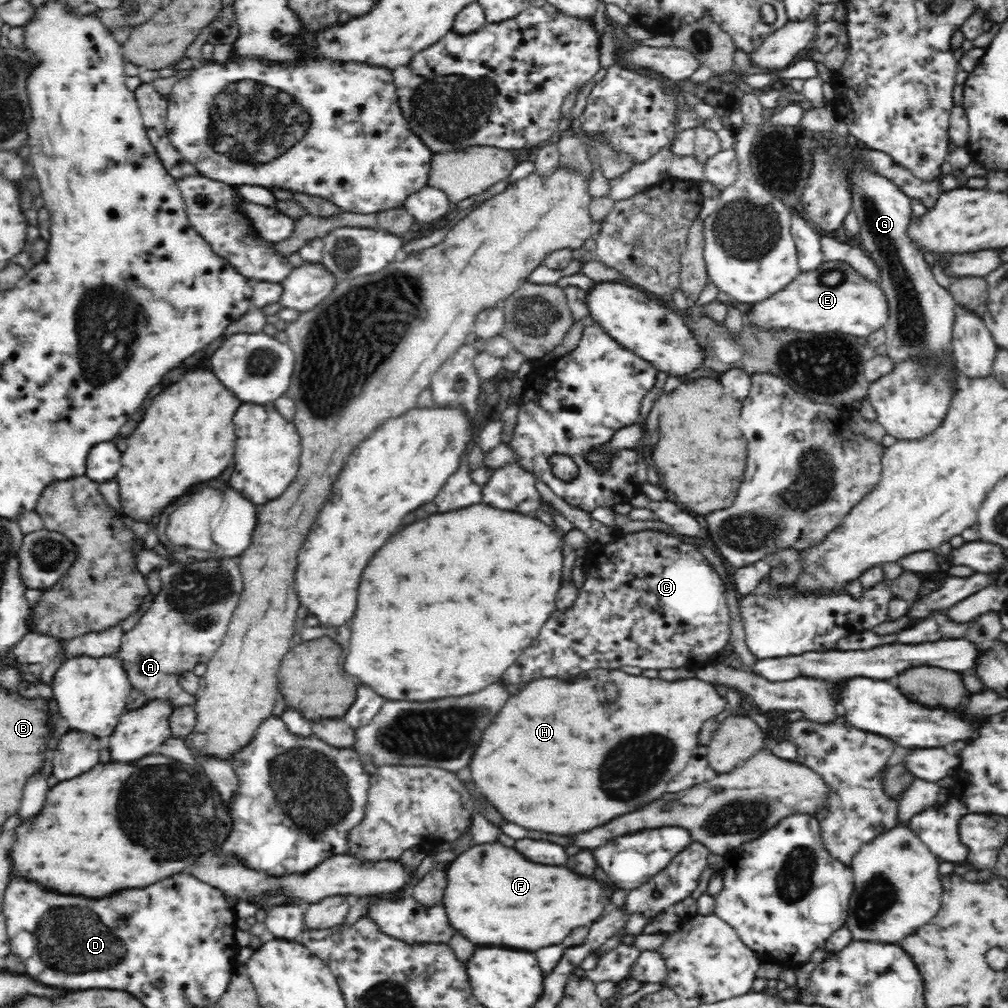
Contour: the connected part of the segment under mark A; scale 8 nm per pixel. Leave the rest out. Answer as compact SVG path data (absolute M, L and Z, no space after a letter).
M223 556L223 559L194 559L190 564L184 561L184 564L162 565L159 578L160 592L155 595L152 605L146 608L142 618L136 622L136 626L123 634L120 648L114 656L126 673L131 687L143 694L146 703L152 700L166 700L175 709L194 704L196 696L193 697L182 688L180 676L186 672L193 672L198 664L207 664L222 644L234 610L237 609L242 597L244 583L239 567L239 556Z

